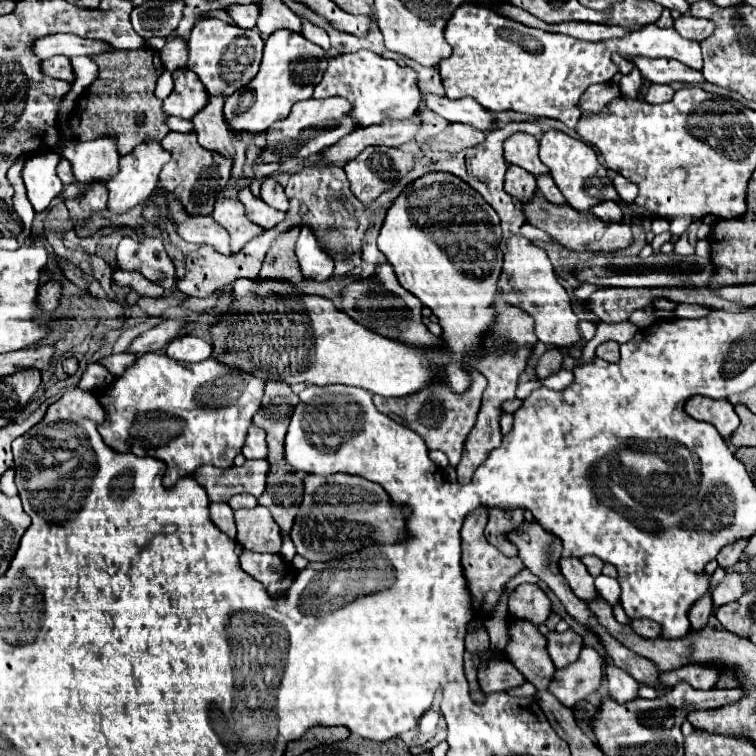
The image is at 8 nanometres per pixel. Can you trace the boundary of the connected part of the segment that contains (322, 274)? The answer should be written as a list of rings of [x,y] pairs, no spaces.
[[[302,229],[298,243],[296,243],[296,257],[302,269],[302,275],[306,279],[314,281],[326,281],[332,277],[334,271],[334,261],[328,253],[322,251],[320,243],[316,241],[312,229]]]

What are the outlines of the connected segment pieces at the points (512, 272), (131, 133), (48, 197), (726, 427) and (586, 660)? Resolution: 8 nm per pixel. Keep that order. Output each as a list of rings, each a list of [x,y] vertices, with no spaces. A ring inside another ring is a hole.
[[[522,235],[506,239],[504,245],[506,245],[504,267],[502,267],[500,281],[498,281],[504,301],[524,309],[528,315],[534,317],[534,321],[536,321],[534,333],[536,333],[540,343],[562,347],[562,349],[568,349],[568,347],[576,345],[582,339],[580,331],[578,331],[578,321],[580,319],[576,317],[576,313],[572,309],[570,295],[558,283],[558,277],[552,271],[552,265],[550,265],[550,259],[548,259],[546,251],[532,245]]]
[[[142,47],[136,51],[104,53],[104,57],[92,57],[92,59],[98,63],[100,77],[94,81],[94,85],[88,89],[88,93],[80,103],[84,105],[84,111],[74,113],[70,117],[74,139],[90,141],[98,137],[114,137],[120,157],[124,157],[128,151],[132,153],[144,141],[162,141],[162,137],[168,135],[170,129],[166,125],[168,115],[162,109],[162,101],[156,99],[154,95],[154,85],[164,71],[159,52]],[[96,85],[108,87],[108,95],[106,97],[94,95]],[[140,113],[146,113],[144,115],[146,121],[142,127],[134,125]]]
[[[44,153],[44,155],[32,155],[22,171],[22,179],[26,185],[28,199],[36,213],[42,213],[50,209],[52,199],[62,189],[62,181],[56,173],[60,155],[58,153]]]
[[[694,395],[684,403],[684,411],[696,421],[712,423],[724,439],[728,439],[732,431],[740,425],[740,419],[734,413],[732,403],[728,403],[726,399],[710,399]]]
[[[584,647],[576,663],[556,671],[550,683],[550,691],[562,705],[574,707],[578,701],[586,699],[600,687],[600,667],[602,659],[598,651],[592,647]]]

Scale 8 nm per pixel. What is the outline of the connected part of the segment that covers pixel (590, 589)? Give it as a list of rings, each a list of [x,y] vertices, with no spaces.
[[[562,559],[560,573],[566,577],[566,581],[574,589],[576,597],[580,597],[586,603],[592,603],[598,599],[598,591],[594,587],[594,577],[586,571],[586,567],[580,563],[580,559]]]

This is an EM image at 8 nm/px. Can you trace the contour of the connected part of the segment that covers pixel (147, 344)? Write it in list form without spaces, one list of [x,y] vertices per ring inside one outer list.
[[[166,319],[160,325],[156,325],[154,329],[142,333],[138,339],[134,339],[134,343],[130,345],[130,353],[136,355],[144,355],[144,353],[152,353],[152,351],[160,351],[164,349],[172,339],[176,339],[182,329],[184,329],[186,321],[182,319]]]

